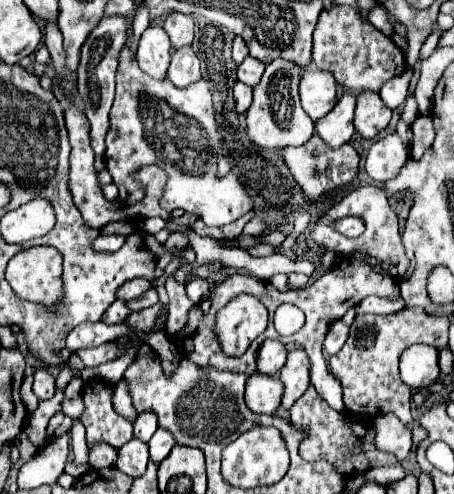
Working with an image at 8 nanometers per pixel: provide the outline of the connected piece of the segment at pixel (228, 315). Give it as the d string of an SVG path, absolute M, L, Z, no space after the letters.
M239 294L215 314L215 334L227 356L241 356L267 328L267 308L251 294Z

